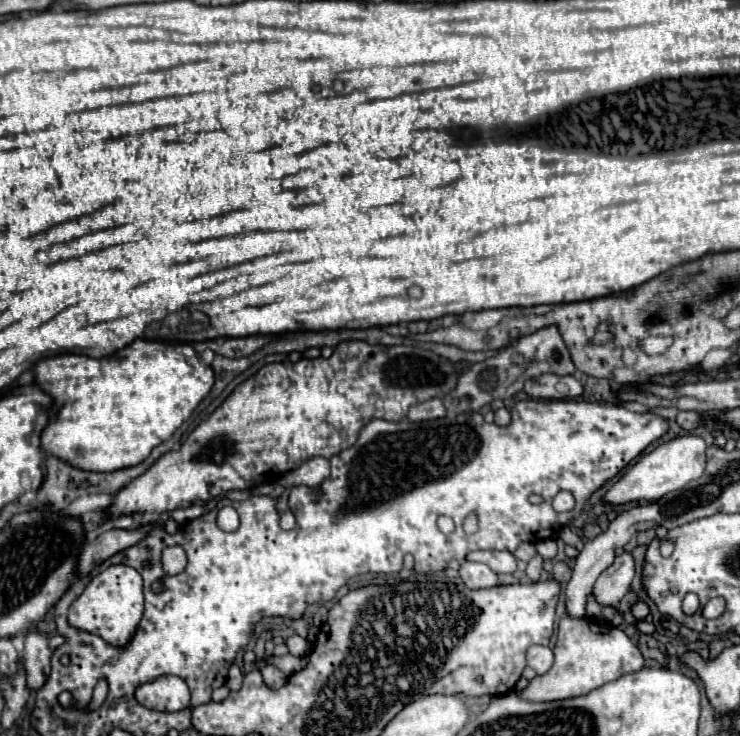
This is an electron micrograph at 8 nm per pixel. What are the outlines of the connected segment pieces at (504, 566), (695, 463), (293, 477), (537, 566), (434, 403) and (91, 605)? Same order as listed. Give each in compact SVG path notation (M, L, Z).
M478 550L478 552L470 552L466 556L466 560L484 562L486 566L490 566L498 574L512 574L512 572L516 572L516 558L508 550L484 550L484 552Z
M688 434L682 438L674 438L670 442L660 444L650 454L644 454L606 494L604 502L612 506L630 504L630 502L656 502L664 494L682 488L684 484L698 480L706 466L706 444L702 438Z
M310 458L308 462L304 462L300 468L296 468L294 472L286 474L286 482L290 486L310 486L316 488L322 484L322 480L326 480L330 476L330 462L326 458Z
M536 554L536 556L528 562L526 572L528 572L528 578L530 578L532 582L536 582L536 580L540 578L540 574L542 574L542 556Z
M440 398L426 400L424 404L416 404L416 408L408 410L408 420L412 422L422 422L422 420L434 420L446 416L446 406Z
M124 564L108 566L104 572L92 578L92 582L84 588L84 592L72 602L68 610L68 624L90 634L102 636L108 644L120 646L132 638L136 624L142 618L144 596L142 596L142 576Z

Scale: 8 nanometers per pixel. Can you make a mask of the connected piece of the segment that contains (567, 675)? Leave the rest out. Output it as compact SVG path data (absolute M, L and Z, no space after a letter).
M564 618L560 620L558 628L558 642L554 648L554 666L544 674L530 680L528 688L518 692L524 700L566 700L572 696L588 694L608 682L618 680L628 672L638 672L644 668L644 656L640 648L616 626L596 624L596 620L574 620Z

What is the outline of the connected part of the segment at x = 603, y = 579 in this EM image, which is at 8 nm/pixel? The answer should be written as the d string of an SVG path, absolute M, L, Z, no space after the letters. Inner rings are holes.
M620 554L606 572L602 572L594 584L594 598L600 606L616 608L630 590L634 578L634 560L630 554Z

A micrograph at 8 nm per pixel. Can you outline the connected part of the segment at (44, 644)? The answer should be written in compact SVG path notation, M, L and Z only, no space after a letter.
M30 632L26 636L26 648L22 652L22 666L26 672L26 684L30 690L40 690L50 676L50 648L48 638L40 632Z

